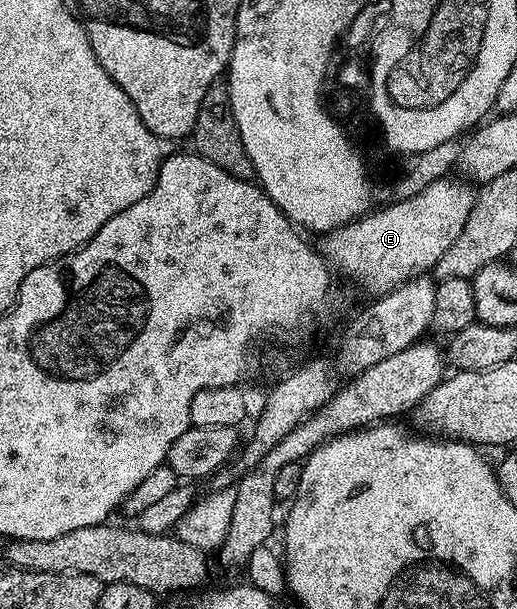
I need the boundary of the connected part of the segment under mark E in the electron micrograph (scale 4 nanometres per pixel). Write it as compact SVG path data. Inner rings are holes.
M456 176L439 178L434 180L434 184L430 184L430 188L422 188L418 196L410 196L401 202L389 201L388 206L381 210L376 210L373 214L372 211L365 213L364 217L348 222L337 230L331 230L319 239L318 246L325 259L339 273L341 270L346 277L353 278L368 296L388 294L411 278L435 271L438 260L442 260L442 252L446 252L446 248L450 248L450 244L458 240L462 228L466 228L466 220L470 220L470 208L474 208L475 203L476 190L467 181Z

